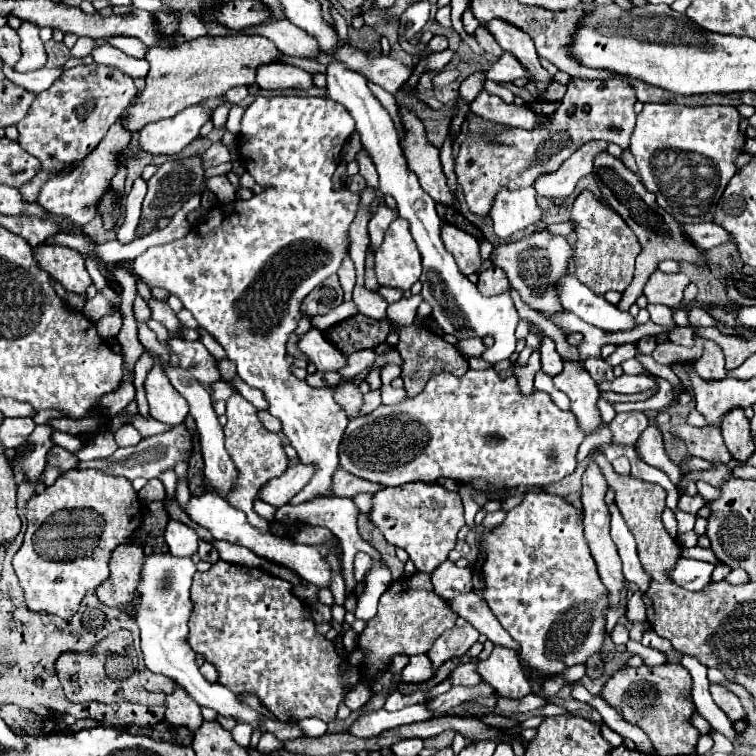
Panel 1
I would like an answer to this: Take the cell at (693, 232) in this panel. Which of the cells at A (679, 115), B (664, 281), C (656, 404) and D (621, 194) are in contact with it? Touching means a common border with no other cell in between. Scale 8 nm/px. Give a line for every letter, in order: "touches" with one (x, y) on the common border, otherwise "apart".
A: touches (698, 222)
B: apart
C: apart
D: touches (691, 242)

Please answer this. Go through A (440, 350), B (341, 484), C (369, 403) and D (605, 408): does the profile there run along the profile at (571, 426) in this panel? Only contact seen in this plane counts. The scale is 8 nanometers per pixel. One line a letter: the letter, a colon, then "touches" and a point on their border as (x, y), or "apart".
A: touches (433, 376)
B: touches (360, 477)
C: touches (371, 412)
D: apart

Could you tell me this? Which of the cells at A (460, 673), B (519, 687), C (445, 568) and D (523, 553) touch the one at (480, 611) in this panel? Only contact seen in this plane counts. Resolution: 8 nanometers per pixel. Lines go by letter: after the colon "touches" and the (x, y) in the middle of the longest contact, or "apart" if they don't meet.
A: apart
B: touches (508, 649)
C: touches (459, 594)
D: touches (501, 624)

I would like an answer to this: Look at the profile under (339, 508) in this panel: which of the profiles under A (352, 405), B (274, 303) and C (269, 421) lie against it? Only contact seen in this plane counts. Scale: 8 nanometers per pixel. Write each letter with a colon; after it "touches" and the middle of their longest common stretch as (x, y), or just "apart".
A: apart
B: touches (311, 499)
C: apart

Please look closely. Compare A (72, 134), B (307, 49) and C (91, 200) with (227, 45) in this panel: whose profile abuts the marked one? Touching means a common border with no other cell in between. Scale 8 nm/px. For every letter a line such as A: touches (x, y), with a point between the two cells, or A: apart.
A: touches (130, 103)
B: touches (263, 37)
C: touches (123, 127)

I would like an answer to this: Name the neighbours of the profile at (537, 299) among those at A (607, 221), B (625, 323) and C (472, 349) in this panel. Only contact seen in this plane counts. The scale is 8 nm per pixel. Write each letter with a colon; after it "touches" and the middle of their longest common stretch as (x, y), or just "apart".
A: touches (573, 253)
B: touches (557, 291)
C: apart

